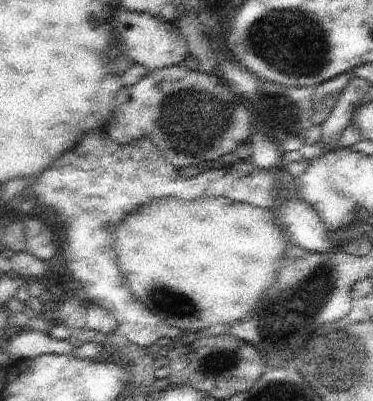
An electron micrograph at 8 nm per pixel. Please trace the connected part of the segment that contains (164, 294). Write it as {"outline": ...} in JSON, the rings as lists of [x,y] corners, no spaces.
{"outline":[[[166,197],[150,201],[126,217],[114,231],[119,273],[138,301],[179,331],[196,333],[214,325],[231,327],[238,321],[250,319],[256,313],[260,297],[276,283],[280,263],[291,243],[275,212],[223,197],[190,201]]]}

